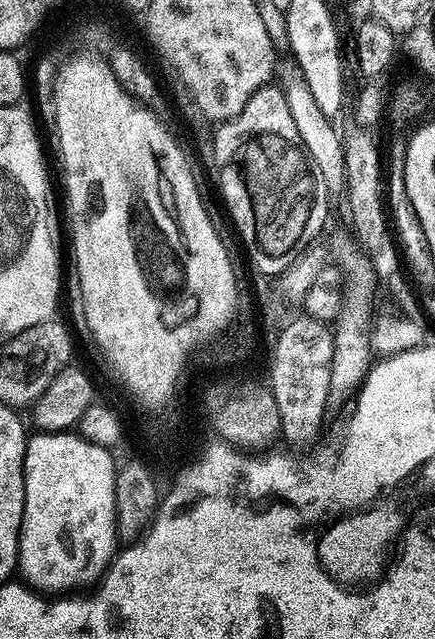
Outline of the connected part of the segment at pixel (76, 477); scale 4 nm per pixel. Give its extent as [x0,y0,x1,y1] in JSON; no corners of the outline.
[17,432,119,592]

